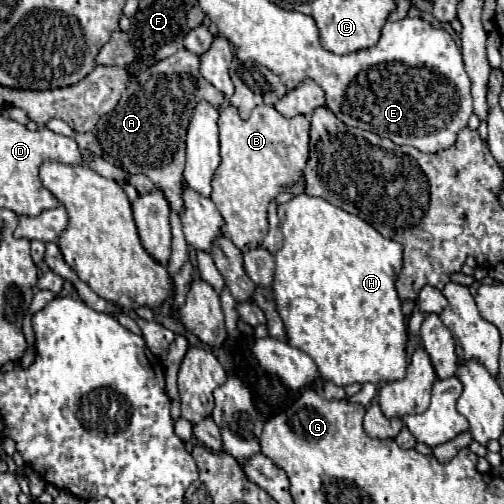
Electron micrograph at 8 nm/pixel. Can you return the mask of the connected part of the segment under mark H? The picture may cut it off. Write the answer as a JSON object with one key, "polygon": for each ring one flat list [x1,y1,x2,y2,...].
{"polygon":[[299,194,281,206,281,230,285,242,275,254,273,296,283,320,287,342,309,354,319,374,337,384,385,384,405,376,407,328,401,300,395,292,395,278,401,270,401,244,383,238,373,226,323,198]]}

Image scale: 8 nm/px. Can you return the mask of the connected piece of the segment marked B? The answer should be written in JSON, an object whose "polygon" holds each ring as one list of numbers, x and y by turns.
{"polygon":[[223,106,219,116,221,164,213,174,211,200,223,216,223,236,241,252,259,248,267,234,269,202,293,186,309,158,309,120,305,116,285,118,273,106,257,106,247,120,241,120,233,106]]}

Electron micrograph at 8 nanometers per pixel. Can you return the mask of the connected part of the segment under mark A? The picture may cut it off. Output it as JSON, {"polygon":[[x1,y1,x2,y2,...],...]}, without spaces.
{"polygon":[[179,48,169,58,159,60,149,70,141,72,137,82,139,88,131,88,129,84,115,110,97,122,97,132,77,134,75,140,81,150,101,156,125,172,151,178,167,196,171,208,181,212,185,132,189,116,193,114,197,100,209,100,219,108,225,98,199,74,199,56,191,54,187,48]]}

